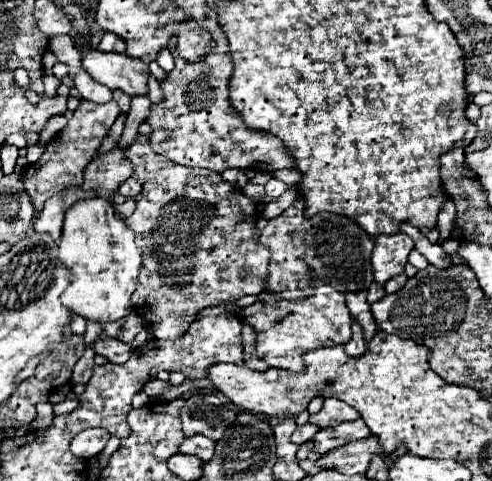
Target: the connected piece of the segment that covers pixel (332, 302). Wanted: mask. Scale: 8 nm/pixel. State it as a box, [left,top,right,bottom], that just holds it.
[236,278,352,372]

